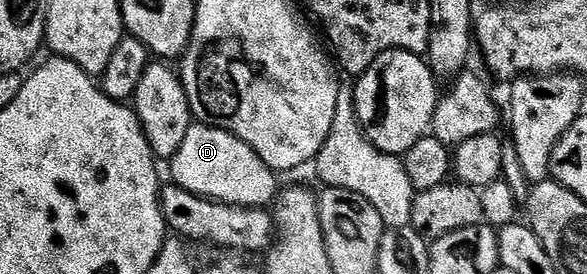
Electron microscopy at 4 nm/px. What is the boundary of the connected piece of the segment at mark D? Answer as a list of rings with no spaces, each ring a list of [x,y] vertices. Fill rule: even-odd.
[[[191,123],[188,138],[184,138],[184,146],[176,150],[174,159],[169,161],[168,168],[174,175],[171,176],[173,183],[179,184],[184,190],[225,204],[239,204],[245,208],[266,208],[275,203],[280,191],[279,177],[250,149],[249,143],[241,140],[233,131],[213,124]]]

